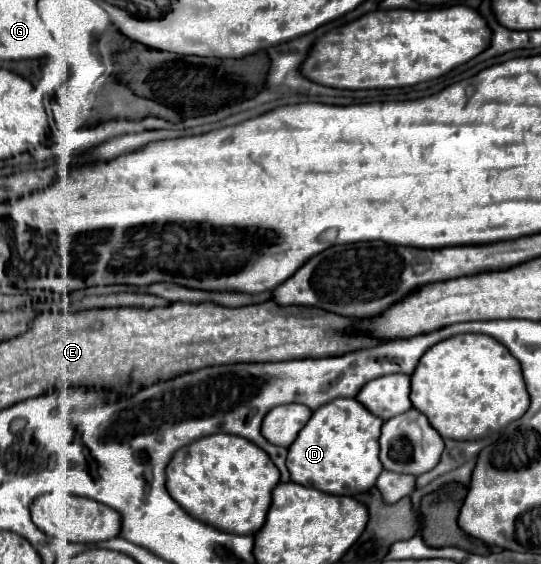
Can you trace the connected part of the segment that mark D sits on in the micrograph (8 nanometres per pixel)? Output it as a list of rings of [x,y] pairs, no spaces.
[[[334,399],[328,405],[316,409],[298,439],[288,451],[288,471],[294,483],[332,493],[332,495],[356,495],[374,487],[376,477],[382,471],[378,459],[378,437],[382,419],[374,417],[356,399]]]

